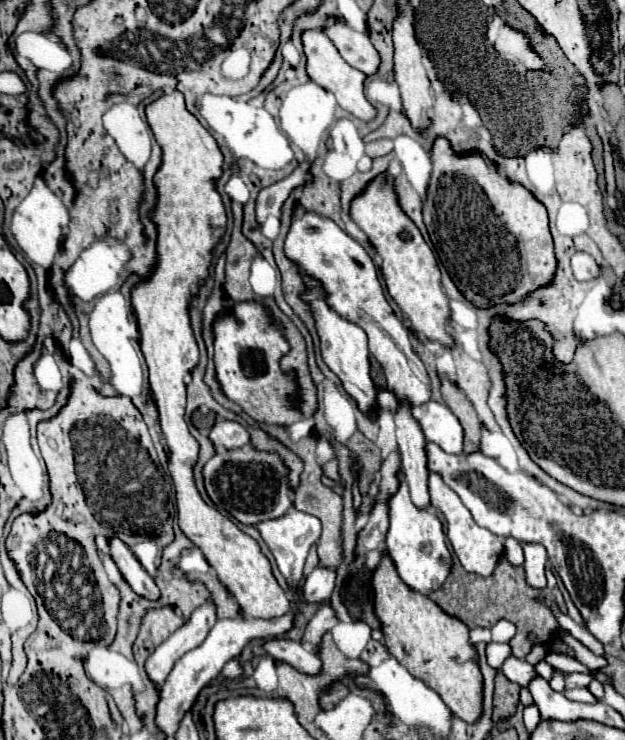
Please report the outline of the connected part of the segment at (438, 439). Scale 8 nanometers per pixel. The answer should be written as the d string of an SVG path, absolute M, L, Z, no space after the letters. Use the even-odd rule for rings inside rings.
M428 401L420 407L412 409L414 417L418 417L422 431L430 443L436 443L446 453L460 455L464 447L464 429L458 417L444 403Z

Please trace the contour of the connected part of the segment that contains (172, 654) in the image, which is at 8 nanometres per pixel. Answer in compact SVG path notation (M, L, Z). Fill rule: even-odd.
M206 601L204 605L200 605L190 621L186 625L182 625L176 633L172 633L146 661L146 671L148 677L162 687L170 669L174 667L174 661L178 661L178 657L182 657L182 653L194 649L194 645L200 645L206 639L206 633L212 629L216 621L216 605L212 601Z

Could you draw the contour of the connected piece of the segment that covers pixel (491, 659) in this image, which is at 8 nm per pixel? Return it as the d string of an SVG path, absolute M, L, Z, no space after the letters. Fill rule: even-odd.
M488 643L486 655L488 655L488 663L498 669L512 655L512 651L507 643Z

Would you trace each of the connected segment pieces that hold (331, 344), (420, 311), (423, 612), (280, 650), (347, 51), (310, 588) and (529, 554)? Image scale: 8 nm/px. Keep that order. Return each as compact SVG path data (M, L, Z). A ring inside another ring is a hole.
M304 277L304 295L302 299L306 303L310 303L312 307L312 315L316 319L316 329L318 329L318 335L320 335L320 349L322 349L322 359L324 363L332 369L332 373L336 373L336 377L340 379L344 391L356 401L358 409L366 415L370 415L372 419L376 419L376 411L378 411L378 389L370 377L370 351L368 351L368 339L366 339L366 333L338 317L338 313L334 313L326 301L322 301L322 287L318 285L318 281L310 279L310 277Z
M392 175L376 177L362 195L352 201L350 219L370 237L378 255L382 257L382 275L390 297L398 303L402 313L410 319L416 333L442 347L454 347L454 337L446 331L450 321L448 297L440 283L440 269L432 249L426 245L418 227L398 209L398 199L392 187Z
M386 555L372 577L376 593L376 615L382 623L386 647L400 665L410 669L414 677L426 681L452 709L456 717L466 723L476 723L482 715L482 673L478 665L478 653L470 643L470 631L462 621L450 617L438 609L434 601L414 593L402 585L394 563Z
M272 639L272 641L266 641L264 647L276 661L290 663L296 671L304 675L318 675L322 671L320 657L302 643L296 643L290 639Z
M344 21L330 23L324 29L324 33L334 41L336 49L340 51L340 55L344 57L344 61L348 65L356 67L358 71L362 71L366 75L374 75L378 71L380 55L374 49L374 45L370 43L368 35L354 31Z
M318 565L306 577L306 581L302 585L302 599L304 601L312 601L312 603L320 603L320 601L328 599L332 595L334 581L336 581L336 569Z
M524 543L522 545L524 555L526 555L526 579L530 581L530 585L534 587L546 587L546 549L542 549L542 545L534 545L534 543Z

